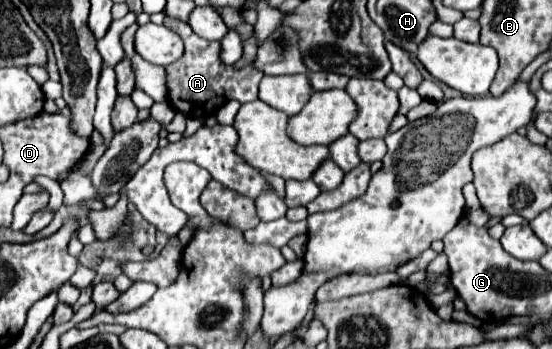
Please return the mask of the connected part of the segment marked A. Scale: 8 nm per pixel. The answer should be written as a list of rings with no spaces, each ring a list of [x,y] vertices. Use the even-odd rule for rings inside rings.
[[[171,17],[165,19],[165,25],[173,29],[185,41],[183,57],[167,67],[169,101],[177,111],[189,117],[203,117],[205,113],[213,113],[217,107],[221,107],[229,99],[237,99],[239,103],[257,99],[257,87],[259,87],[259,81],[263,79],[263,73],[259,73],[253,65],[247,65],[241,71],[233,67],[225,67],[219,59],[219,49],[221,49],[219,41],[201,39],[199,35],[193,33],[189,25],[183,25],[181,21],[175,21]]]

